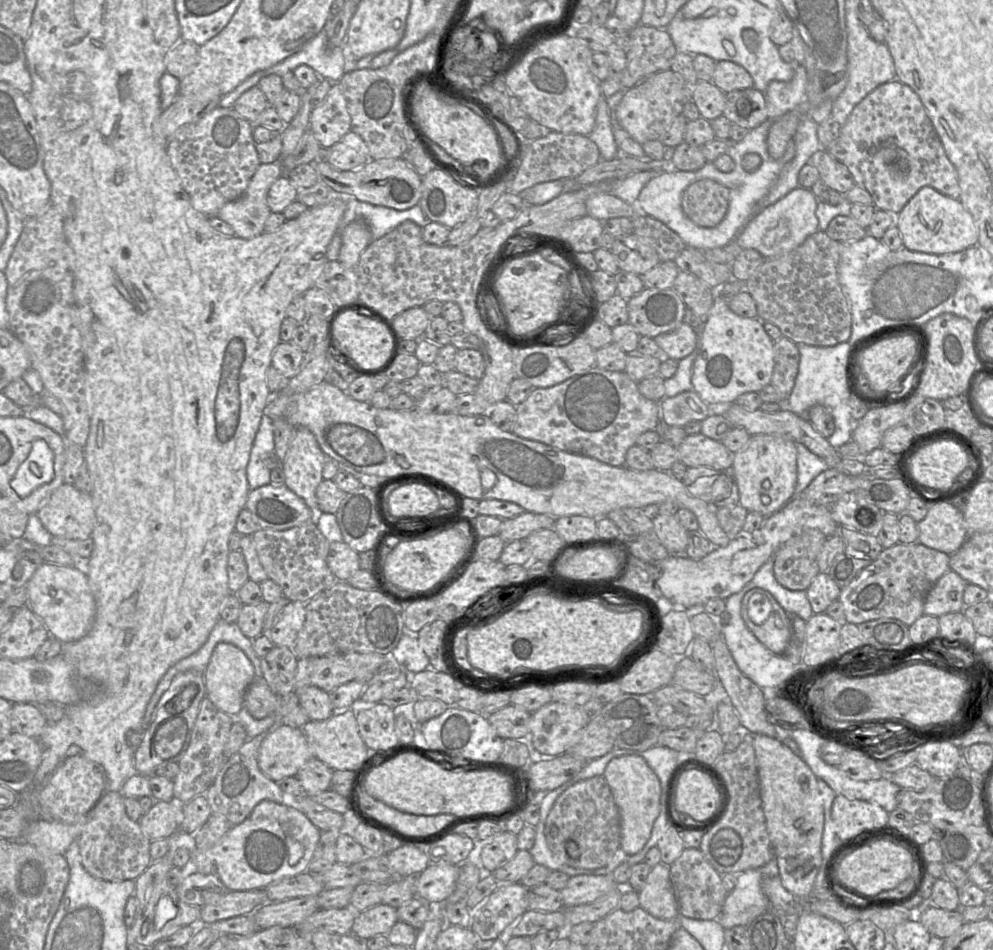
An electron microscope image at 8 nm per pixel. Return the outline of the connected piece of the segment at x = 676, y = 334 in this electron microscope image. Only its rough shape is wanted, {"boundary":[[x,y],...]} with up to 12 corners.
{"boundary":[[685,323],[654,338],[663,358],[681,360],[697,348]]}

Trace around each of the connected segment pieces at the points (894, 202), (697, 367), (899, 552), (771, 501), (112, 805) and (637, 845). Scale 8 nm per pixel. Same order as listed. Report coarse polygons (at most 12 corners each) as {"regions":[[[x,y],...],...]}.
{"regions":[[[881,84],[826,149],[897,215],[958,174],[919,96]],[[715,294],[693,391],[733,403],[771,383],[774,341]],[[898,542],[838,600],[856,625],[922,616],[950,555]],[[753,435],[733,455],[739,504],[769,517],[794,497],[796,444]],[[124,797],[99,800],[78,838],[85,870],[136,880],[150,843]],[[640,756],[604,772],[628,855],[648,842],[660,814],[660,780]]]}

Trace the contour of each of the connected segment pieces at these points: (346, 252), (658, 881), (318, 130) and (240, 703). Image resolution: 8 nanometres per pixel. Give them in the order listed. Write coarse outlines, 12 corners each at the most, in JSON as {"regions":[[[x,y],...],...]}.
{"regions":[[[363,219],[342,232],[339,260],[356,268],[373,241]],[[668,865],[651,869],[641,908],[658,919],[679,916]],[[340,84],[312,110],[309,129],[328,149],[351,131]],[[218,643],[203,672],[206,697],[236,717],[254,667]]]}

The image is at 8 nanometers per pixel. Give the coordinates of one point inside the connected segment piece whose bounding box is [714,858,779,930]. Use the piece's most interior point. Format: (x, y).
(746, 901)

